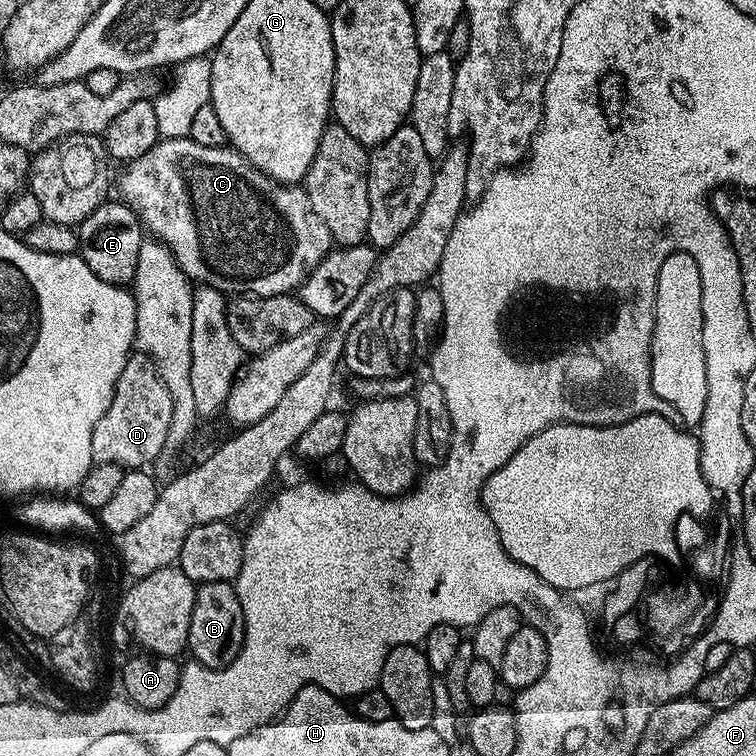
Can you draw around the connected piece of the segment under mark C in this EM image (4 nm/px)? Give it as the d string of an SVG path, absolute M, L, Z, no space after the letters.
M161 138L157 140L153 148L146 150L146 154L142 154L142 158L127 161L123 168L124 173L120 176L121 194L119 193L123 203L136 211L137 216L140 217L141 225L155 239L171 250L178 266L182 266L182 270L187 274L189 280L197 285L217 288L225 294L243 294L250 297L292 294L300 288L311 272L328 257L328 253L333 251L334 241L330 230L326 230L326 222L322 222L322 218L318 218L318 214L314 214L314 210L308 201L307 191L300 186L279 184L277 180L272 180L265 172L257 170L241 152L236 151L231 146L211 148L210 146L198 146L198 142L194 142L190 138L178 140Z

